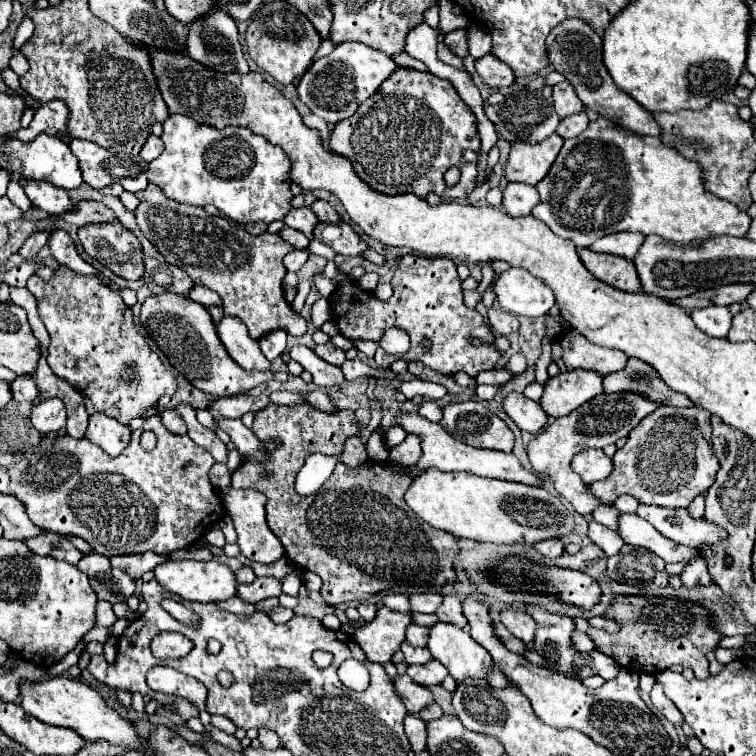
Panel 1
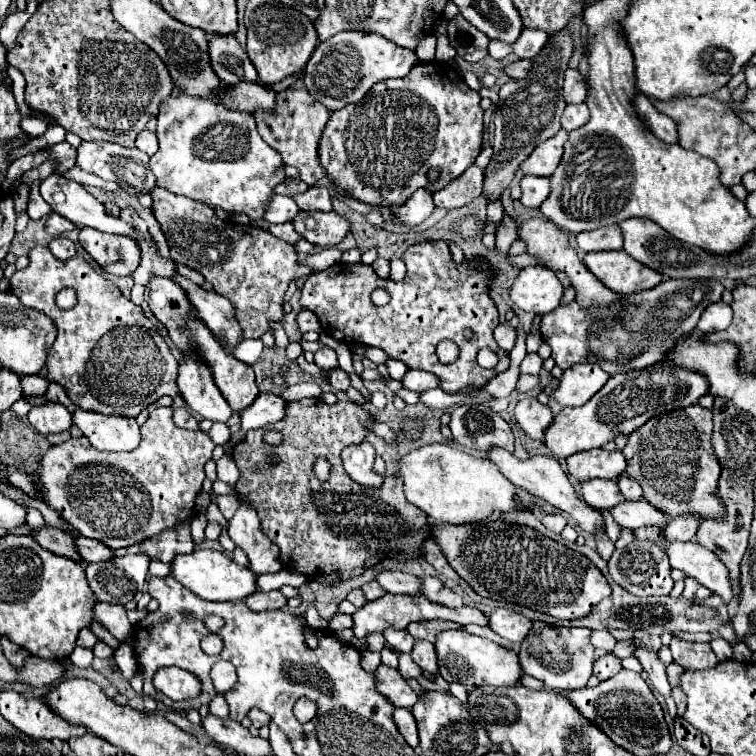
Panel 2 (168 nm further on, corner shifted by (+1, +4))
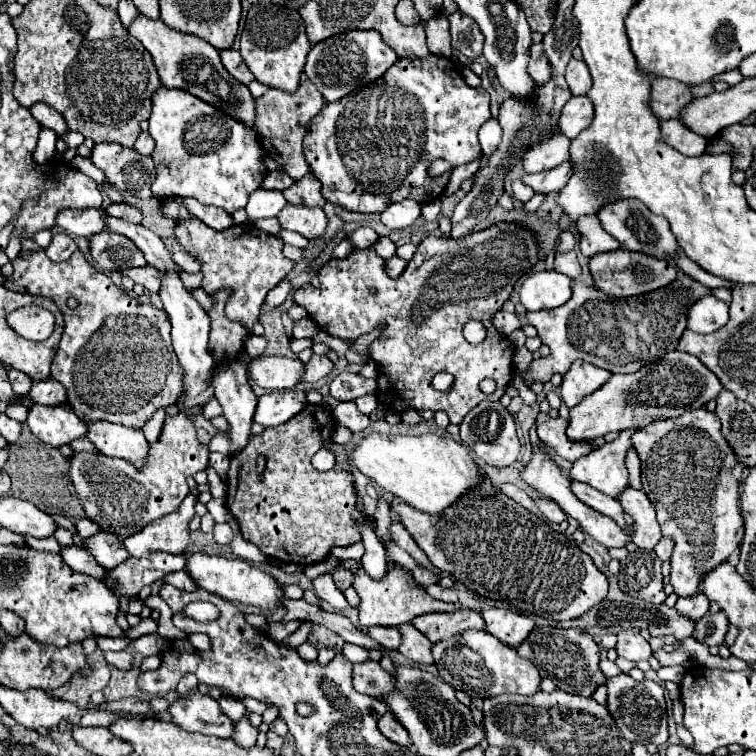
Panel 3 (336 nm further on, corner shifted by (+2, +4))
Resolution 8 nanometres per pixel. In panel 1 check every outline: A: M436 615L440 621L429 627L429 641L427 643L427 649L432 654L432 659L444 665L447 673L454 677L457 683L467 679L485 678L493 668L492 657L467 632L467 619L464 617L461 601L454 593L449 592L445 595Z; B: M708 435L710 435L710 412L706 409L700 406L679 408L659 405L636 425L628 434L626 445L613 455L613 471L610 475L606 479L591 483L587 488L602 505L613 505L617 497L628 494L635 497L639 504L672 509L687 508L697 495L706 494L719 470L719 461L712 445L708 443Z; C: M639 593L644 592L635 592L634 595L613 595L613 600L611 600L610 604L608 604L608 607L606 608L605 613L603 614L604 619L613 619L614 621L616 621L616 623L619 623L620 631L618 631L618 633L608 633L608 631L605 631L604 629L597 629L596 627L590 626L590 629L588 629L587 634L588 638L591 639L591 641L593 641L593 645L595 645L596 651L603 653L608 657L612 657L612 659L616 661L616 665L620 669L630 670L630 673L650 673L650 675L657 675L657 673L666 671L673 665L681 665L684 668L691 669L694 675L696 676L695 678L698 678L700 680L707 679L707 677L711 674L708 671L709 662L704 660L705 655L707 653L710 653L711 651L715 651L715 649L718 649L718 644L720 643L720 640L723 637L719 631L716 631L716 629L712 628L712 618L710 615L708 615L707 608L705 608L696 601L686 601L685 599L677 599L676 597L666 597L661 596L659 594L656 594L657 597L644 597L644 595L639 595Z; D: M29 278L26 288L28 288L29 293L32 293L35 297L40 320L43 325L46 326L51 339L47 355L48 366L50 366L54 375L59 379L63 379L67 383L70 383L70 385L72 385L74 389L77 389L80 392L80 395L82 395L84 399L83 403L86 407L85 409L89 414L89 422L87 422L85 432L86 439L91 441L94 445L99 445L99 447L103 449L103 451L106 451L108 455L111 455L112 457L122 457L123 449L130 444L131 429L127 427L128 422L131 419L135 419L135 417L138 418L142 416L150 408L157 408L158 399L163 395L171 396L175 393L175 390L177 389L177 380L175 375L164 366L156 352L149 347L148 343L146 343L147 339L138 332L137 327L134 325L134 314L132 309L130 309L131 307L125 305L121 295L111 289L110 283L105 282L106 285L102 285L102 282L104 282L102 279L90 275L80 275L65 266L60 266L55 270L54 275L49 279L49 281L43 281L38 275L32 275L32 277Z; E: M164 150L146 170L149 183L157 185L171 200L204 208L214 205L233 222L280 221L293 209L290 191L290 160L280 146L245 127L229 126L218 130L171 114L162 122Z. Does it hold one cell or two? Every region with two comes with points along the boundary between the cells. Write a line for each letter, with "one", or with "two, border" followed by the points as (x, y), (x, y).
A: two, border (440, 621), (450, 622), (455, 626), (465, 629)
B: one
C: one
D: two, border (89, 415), (93, 412), (103, 412), (126, 424)
E: one

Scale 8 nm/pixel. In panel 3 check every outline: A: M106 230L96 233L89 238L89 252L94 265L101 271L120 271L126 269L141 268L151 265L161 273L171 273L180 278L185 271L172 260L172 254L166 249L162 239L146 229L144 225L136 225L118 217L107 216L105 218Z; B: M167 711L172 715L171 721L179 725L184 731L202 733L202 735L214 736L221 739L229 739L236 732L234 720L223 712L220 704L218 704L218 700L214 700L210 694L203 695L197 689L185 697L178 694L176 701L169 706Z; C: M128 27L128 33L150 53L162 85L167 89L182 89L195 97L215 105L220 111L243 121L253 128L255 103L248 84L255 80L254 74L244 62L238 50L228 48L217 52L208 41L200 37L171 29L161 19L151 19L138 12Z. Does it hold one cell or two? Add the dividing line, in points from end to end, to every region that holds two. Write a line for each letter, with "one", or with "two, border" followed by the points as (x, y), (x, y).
A: two, border (106, 230), (123, 234), (140, 251), (147, 264)
B: one
C: two, border (219, 52), (221, 64), (224, 68), (247, 86)

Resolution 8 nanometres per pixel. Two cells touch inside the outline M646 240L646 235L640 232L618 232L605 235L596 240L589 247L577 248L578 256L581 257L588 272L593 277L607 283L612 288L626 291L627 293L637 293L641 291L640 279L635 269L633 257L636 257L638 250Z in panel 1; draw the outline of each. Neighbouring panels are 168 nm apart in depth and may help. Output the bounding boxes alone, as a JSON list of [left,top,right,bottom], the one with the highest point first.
[[589,232,646,260],[577,247,641,293]]

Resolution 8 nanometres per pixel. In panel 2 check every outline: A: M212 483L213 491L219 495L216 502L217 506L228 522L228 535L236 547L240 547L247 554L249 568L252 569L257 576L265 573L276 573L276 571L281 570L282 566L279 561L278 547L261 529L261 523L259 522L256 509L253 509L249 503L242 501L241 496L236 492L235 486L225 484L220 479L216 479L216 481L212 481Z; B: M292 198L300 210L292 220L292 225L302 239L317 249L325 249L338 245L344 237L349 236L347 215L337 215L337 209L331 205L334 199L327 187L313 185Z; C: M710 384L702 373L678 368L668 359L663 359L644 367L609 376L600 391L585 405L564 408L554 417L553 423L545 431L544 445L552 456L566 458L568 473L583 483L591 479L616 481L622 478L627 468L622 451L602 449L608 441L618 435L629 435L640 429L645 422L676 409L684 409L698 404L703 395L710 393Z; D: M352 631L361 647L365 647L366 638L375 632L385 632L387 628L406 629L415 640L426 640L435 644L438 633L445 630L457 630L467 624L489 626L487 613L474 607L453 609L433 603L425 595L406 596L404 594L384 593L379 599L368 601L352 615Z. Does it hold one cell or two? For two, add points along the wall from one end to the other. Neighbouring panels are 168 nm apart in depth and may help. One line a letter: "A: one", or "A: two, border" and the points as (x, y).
A: two, border (219, 495), (229, 493), (237, 499), (238, 506), (228, 522)
B: two, border (333, 209), (328, 211), (300, 211)
C: two, border (600, 448), (595, 447), (581, 450), (566, 458)
D: two, border (463, 626), (452, 620), (437, 618), (413, 621), (406, 628)

